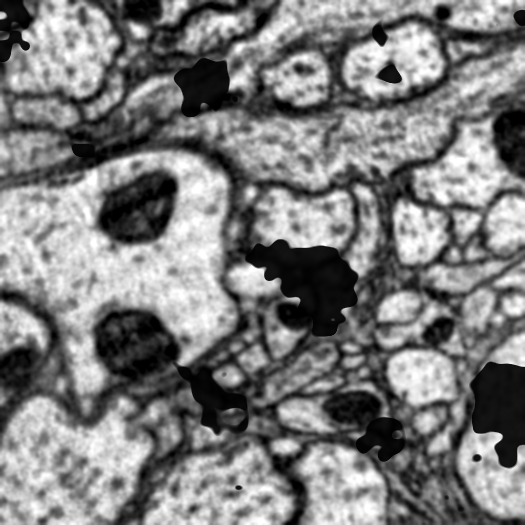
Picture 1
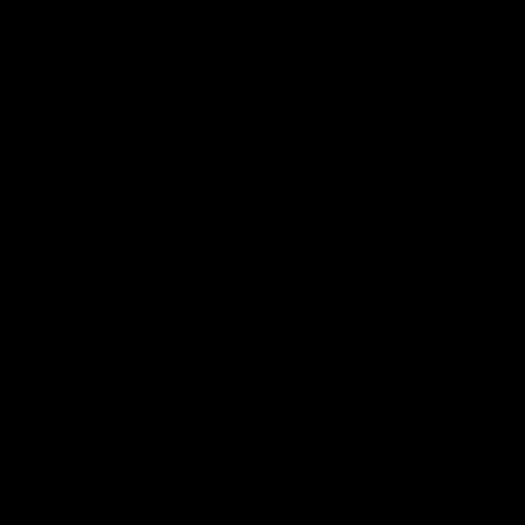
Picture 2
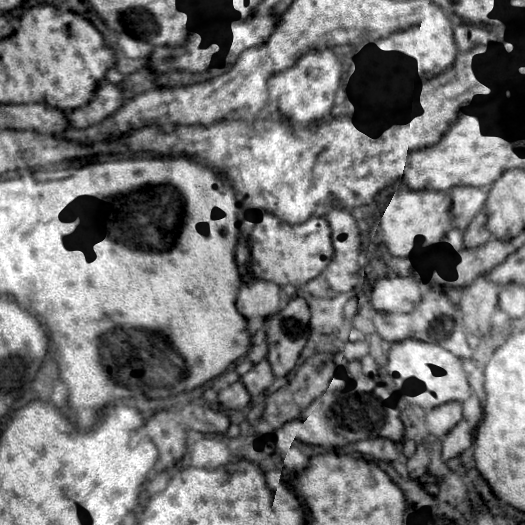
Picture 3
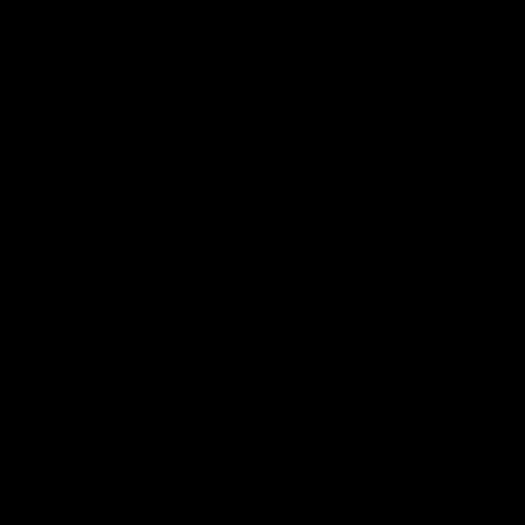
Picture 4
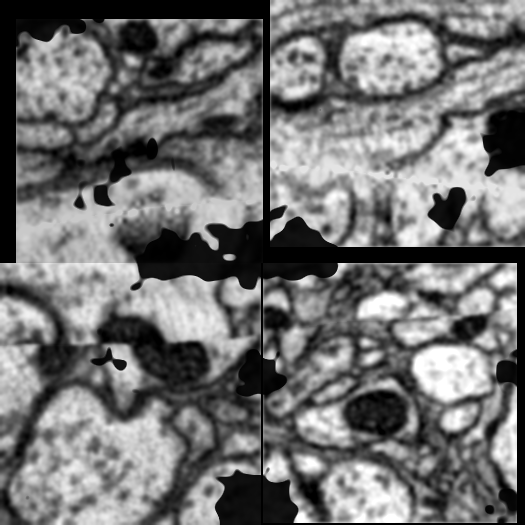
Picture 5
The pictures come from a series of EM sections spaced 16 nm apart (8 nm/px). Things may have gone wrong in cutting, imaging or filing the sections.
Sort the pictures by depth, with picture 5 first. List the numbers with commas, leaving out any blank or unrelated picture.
5, 1, 3

